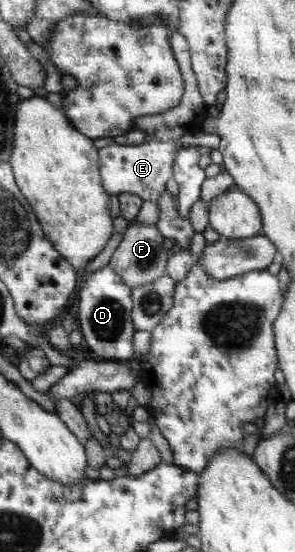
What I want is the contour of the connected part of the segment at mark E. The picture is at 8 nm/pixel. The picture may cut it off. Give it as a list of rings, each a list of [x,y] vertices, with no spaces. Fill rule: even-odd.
[[[172,29],[169,37],[171,51],[175,61],[181,70],[182,79],[185,82],[185,91],[177,105],[164,112],[136,117],[134,127],[149,136],[149,141],[141,145],[120,146],[112,144],[107,148],[99,149],[99,174],[102,175],[102,187],[111,195],[128,193],[140,197],[142,201],[157,202],[161,193],[165,191],[165,182],[172,177],[173,159],[176,148],[173,140],[181,136],[201,131],[201,121],[205,113],[206,105],[199,95],[198,82],[191,69],[190,48],[183,34]]]

